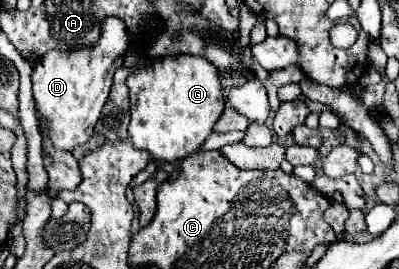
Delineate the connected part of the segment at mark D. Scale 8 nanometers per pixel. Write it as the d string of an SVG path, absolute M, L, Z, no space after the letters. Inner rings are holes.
M111 16L103 20L101 36L95 46L69 52L51 50L41 58L41 62L35 64L31 80L35 110L41 116L39 130L45 140L51 140L53 148L71 152L77 146L89 142L101 108L107 102L113 74L123 64L127 48L129 42L125 24L119 18Z

